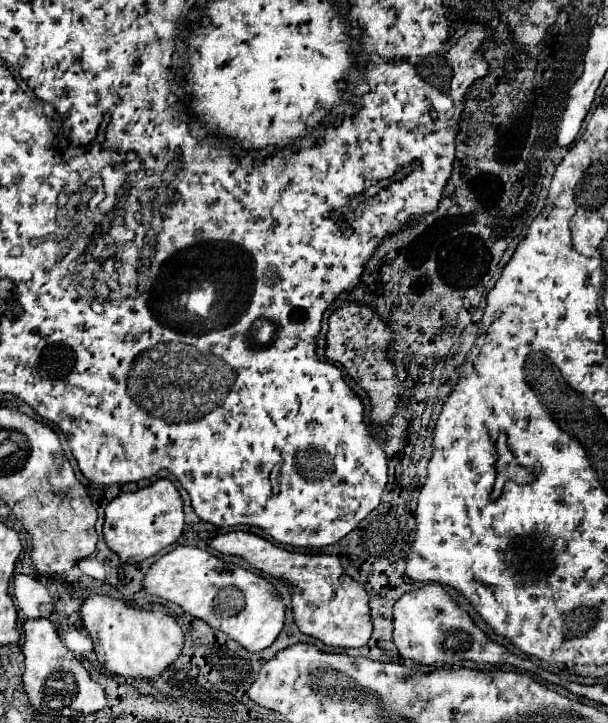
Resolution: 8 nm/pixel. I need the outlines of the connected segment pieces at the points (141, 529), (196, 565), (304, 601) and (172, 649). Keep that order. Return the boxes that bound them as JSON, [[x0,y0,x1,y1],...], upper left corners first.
[[105,480,183,564],[143,546,285,652],[207,532,373,648],[81,596,185,678]]

